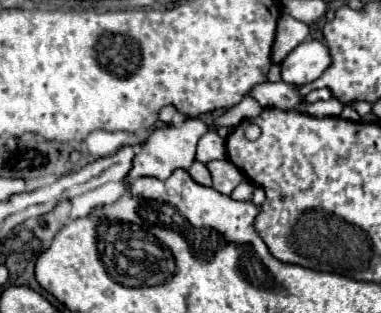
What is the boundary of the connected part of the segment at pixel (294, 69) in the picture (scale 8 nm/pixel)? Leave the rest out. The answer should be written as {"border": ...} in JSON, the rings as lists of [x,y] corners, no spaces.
{"border":[[[305,40],[281,62],[281,80],[287,84],[307,84],[317,80],[331,64],[329,50],[319,40]]]}

